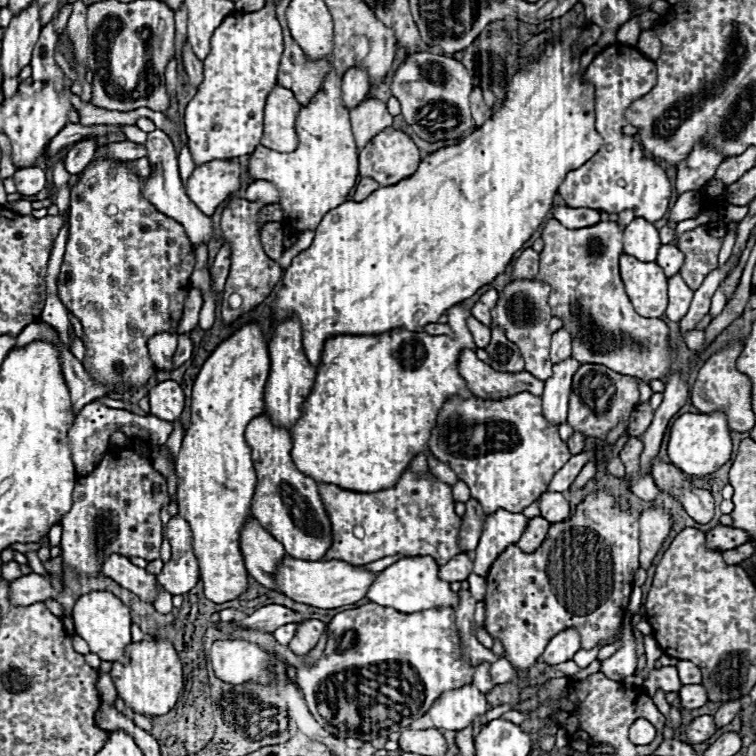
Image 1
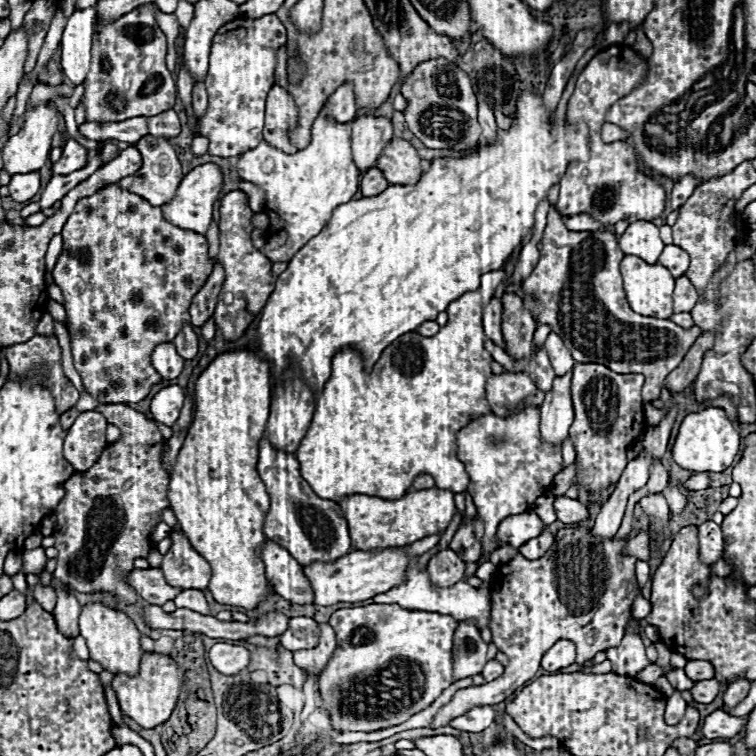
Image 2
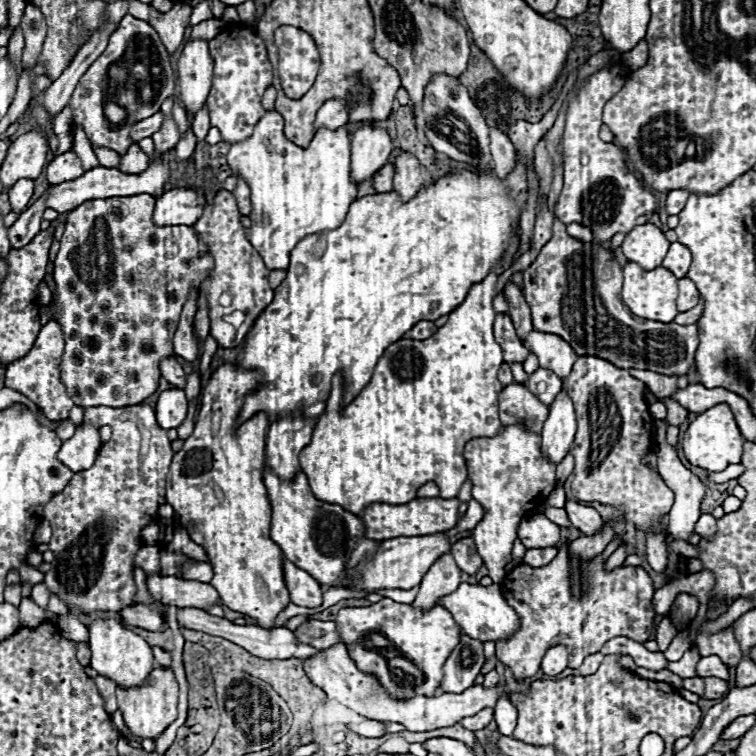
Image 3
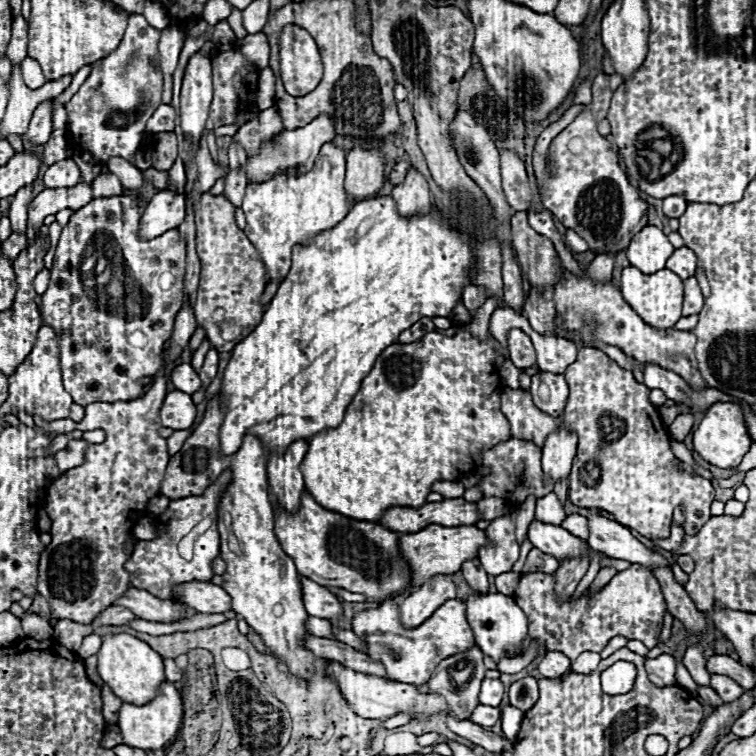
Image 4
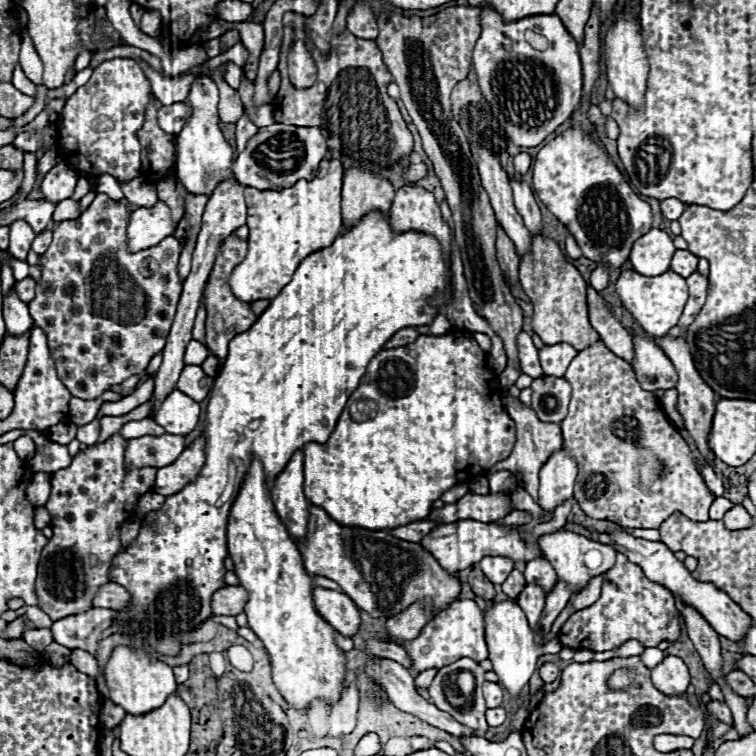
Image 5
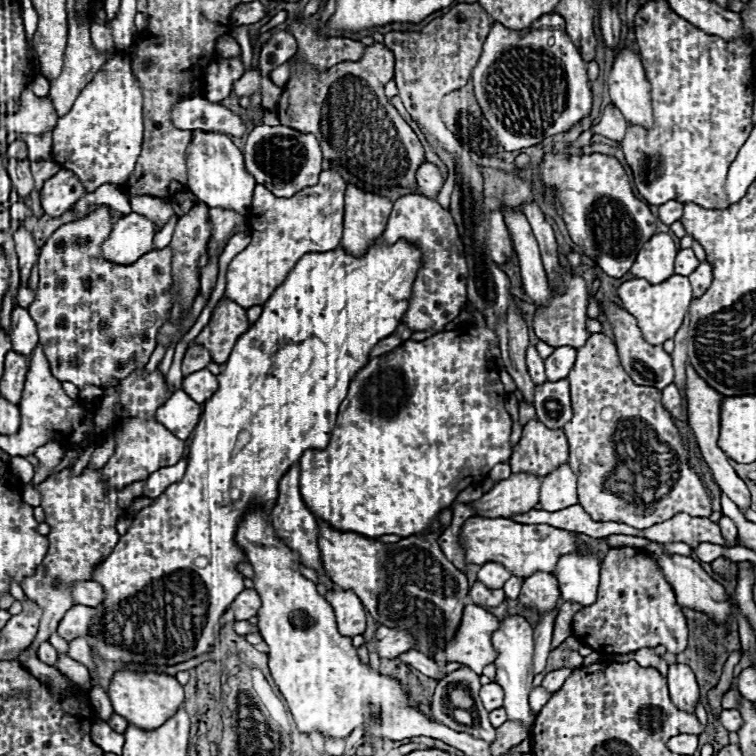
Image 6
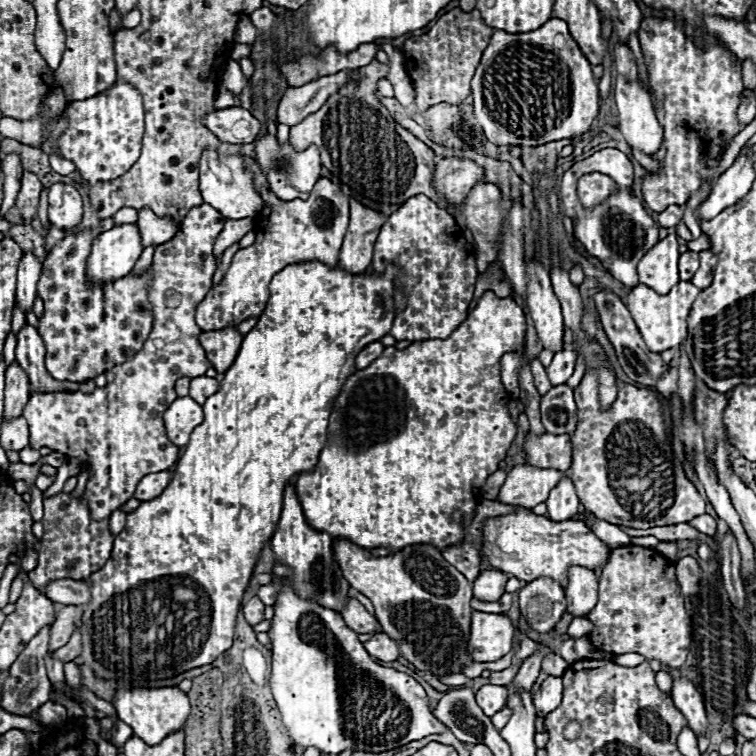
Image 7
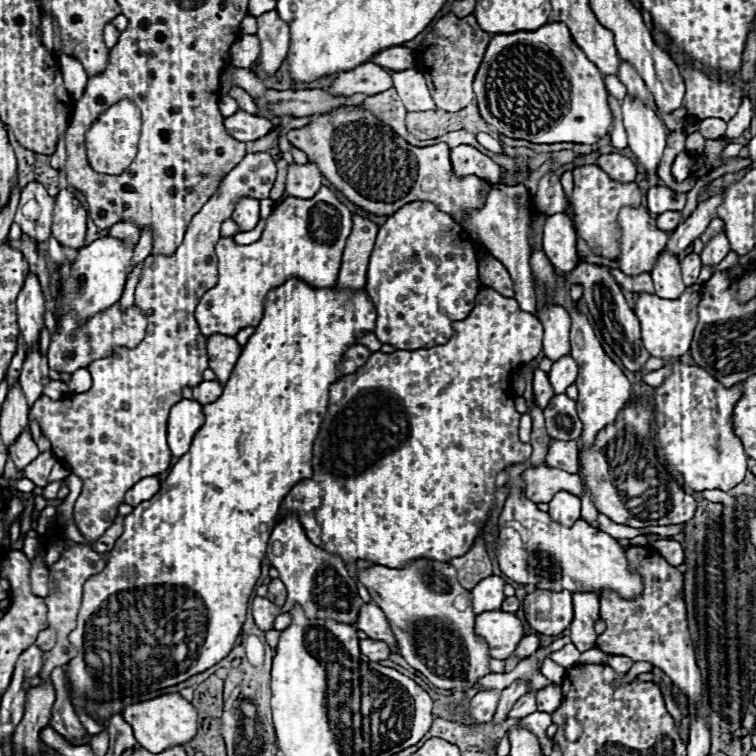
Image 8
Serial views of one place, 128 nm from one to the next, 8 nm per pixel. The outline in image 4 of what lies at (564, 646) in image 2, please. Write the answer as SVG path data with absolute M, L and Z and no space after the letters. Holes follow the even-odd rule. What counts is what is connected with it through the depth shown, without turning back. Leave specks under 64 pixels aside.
M552 650L538 664L538 670L544 678L558 678L570 670L570 658L558 650Z

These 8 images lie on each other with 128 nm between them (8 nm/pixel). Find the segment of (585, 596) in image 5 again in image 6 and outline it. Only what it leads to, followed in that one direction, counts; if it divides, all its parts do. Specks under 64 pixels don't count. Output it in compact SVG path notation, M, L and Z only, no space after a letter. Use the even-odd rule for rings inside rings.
M564 602L564 604L562 604L562 608L558 610L558 616L556 616L556 622L554 622L552 648L560 646L560 644L572 634L572 618L574 618L574 614L576 614L580 608L582 608L580 604L570 604L570 602Z

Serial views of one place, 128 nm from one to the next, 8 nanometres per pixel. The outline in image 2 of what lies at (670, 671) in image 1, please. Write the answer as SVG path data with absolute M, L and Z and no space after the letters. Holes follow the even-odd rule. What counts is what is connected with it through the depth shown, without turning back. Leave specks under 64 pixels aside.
M676 668L674 672L670 672L670 674L668 674L668 680L670 680L670 684L672 684L676 690L690 690L690 688L696 684L694 680L690 680L690 678L684 674L682 668Z

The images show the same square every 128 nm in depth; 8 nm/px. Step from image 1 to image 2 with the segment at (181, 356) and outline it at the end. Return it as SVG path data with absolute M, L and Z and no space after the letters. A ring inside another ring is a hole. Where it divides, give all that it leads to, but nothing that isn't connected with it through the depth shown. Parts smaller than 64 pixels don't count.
M192 324L182 326L182 330L174 338L174 346L184 360L192 360L198 354L198 336L192 330Z

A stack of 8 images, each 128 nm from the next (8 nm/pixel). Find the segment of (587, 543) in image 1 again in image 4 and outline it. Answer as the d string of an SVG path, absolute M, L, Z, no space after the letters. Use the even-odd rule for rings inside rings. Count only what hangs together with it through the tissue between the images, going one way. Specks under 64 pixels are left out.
M632 564L630 568L616 572L616 576L598 594L590 598L582 596L576 602L566 600L562 604L554 598L554 576L540 572L524 574L516 588L514 600L528 616L528 638L524 640L520 652L524 654L528 650L532 638L540 638L546 650L560 650L570 656L570 660L576 660L582 652L602 652L614 636L640 640L648 648L654 648L658 646L658 636L666 614L666 600L658 580L640 564ZM330 662L330 666L326 668L326 676L332 676L340 690L342 696L346 698L348 706L362 718L390 718L394 714L400 712L410 712L412 718L428 718L434 714L442 714L448 712L446 702L440 696L430 696L430 694L420 694L416 690L416 686L412 684L402 684L402 682L388 682L382 680L378 676L366 676L366 674L358 674L358 672L350 672L348 668L344 668L338 662Z

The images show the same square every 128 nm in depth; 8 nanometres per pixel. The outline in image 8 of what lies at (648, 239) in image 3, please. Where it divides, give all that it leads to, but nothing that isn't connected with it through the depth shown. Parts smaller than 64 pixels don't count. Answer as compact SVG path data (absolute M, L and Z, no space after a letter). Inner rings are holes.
M662 252L658 256L654 268L650 270L650 274L654 280L656 294L660 298L676 300L686 290L686 286L682 284L682 276L680 276L680 258L678 256L670 256L670 254Z

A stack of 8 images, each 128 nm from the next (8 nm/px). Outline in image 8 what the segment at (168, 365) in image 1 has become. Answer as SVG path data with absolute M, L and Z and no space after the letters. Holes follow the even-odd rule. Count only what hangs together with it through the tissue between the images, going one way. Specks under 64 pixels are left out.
M212 380L212 382L202 382L202 384L198 384L196 388L192 388L192 392L194 392L194 398L196 398L202 406L206 406L206 404L212 404L214 400L218 400L218 396L222 394L222 384L216 382L216 380Z

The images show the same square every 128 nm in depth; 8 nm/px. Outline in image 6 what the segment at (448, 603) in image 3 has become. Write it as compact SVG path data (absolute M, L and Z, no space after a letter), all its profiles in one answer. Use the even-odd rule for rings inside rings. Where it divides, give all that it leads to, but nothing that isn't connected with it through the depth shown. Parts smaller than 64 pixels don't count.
M508 616L502 620L500 630L494 632L492 636L492 644L494 648L500 652L496 658L496 682L502 684L504 688L504 710L508 712L508 720L510 722L518 722L526 728L526 732L532 730L534 724L534 714L530 710L528 704L528 692L532 688L532 672L530 672L530 664L532 664L532 654L534 654L534 640L532 640L532 626L526 622L526 618L522 616Z

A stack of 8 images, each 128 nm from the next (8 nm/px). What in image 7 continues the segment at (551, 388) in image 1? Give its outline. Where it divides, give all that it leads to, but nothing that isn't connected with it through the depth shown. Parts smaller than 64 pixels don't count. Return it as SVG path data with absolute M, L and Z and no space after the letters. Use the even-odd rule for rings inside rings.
M564 478L548 496L546 500L548 506L548 516L552 520L572 520L578 514L578 506L580 500L576 496L574 484L570 482L570 478Z

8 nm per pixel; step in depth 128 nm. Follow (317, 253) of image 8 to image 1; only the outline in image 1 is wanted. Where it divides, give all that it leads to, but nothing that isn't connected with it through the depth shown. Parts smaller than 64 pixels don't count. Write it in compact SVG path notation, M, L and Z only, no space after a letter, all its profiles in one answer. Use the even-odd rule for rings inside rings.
M330 72L314 100L296 116L298 148L290 154L274 150L254 150L246 166L252 180L268 180L278 190L278 204L284 212L284 226L292 232L316 230L326 212L346 202L346 196L356 186L358 150L350 130L346 108L340 98L342 78Z

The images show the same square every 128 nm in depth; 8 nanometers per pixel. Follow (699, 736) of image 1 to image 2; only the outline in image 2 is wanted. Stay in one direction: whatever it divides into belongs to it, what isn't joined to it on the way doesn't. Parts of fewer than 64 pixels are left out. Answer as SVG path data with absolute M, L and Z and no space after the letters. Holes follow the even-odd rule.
M716 710L712 712L702 726L702 734L706 738L722 738L722 740L730 740L734 738L742 728L746 726L746 718L738 718L738 716L730 716L724 710Z

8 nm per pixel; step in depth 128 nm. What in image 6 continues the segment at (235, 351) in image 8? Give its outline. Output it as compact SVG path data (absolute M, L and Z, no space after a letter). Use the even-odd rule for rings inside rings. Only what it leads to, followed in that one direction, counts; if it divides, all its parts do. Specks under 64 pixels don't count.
M220 300L208 326L196 336L196 344L204 346L216 364L224 364L230 358L230 352L236 340L250 328L246 310L230 300Z

